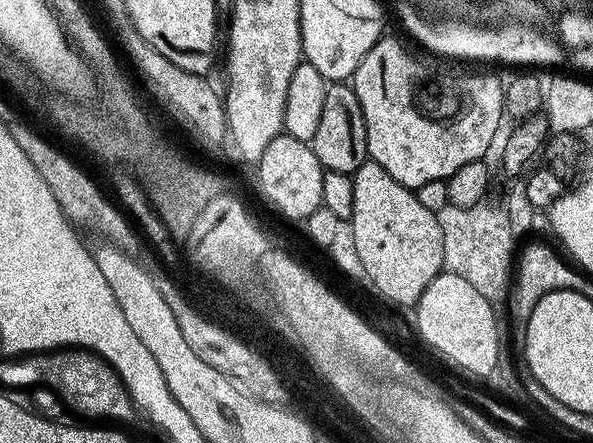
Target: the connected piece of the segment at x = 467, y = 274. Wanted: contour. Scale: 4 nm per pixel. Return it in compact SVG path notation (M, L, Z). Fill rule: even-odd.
M482 202L473 207L457 207L453 203L449 203L445 208L441 208L436 213L438 225L442 230L442 260L444 269L453 274L457 274L459 278L465 279L465 282L477 290L482 297L490 301L492 304L498 304L511 290L513 280L513 265L515 262L515 233L511 226L510 213L502 207L495 208L487 206L488 203Z

